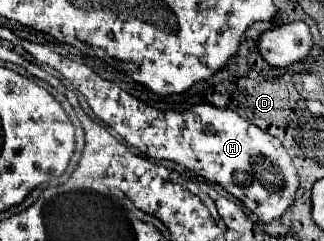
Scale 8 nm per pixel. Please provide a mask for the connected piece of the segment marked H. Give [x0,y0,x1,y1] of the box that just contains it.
[30,48,298,224]

